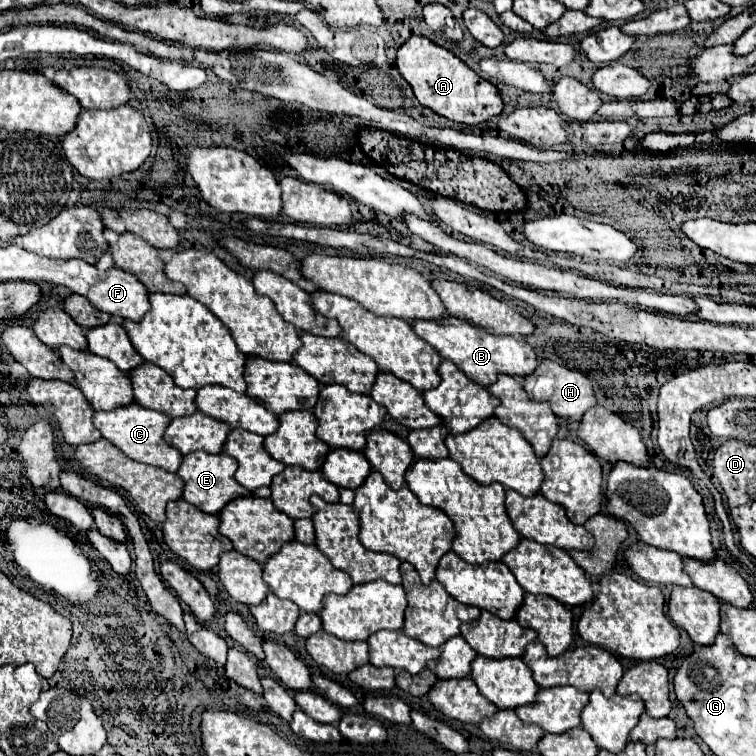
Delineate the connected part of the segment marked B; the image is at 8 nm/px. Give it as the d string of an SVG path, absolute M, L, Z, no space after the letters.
M450 318L448 322L428 322L428 320L414 320L412 330L426 340L430 346L434 346L446 360L452 360L460 370L474 382L482 386L490 386L496 382L498 374L508 376L528 376L536 370L540 364L538 356L530 348L530 344L524 338L518 336L494 336L484 332L482 328L476 328L464 320Z

